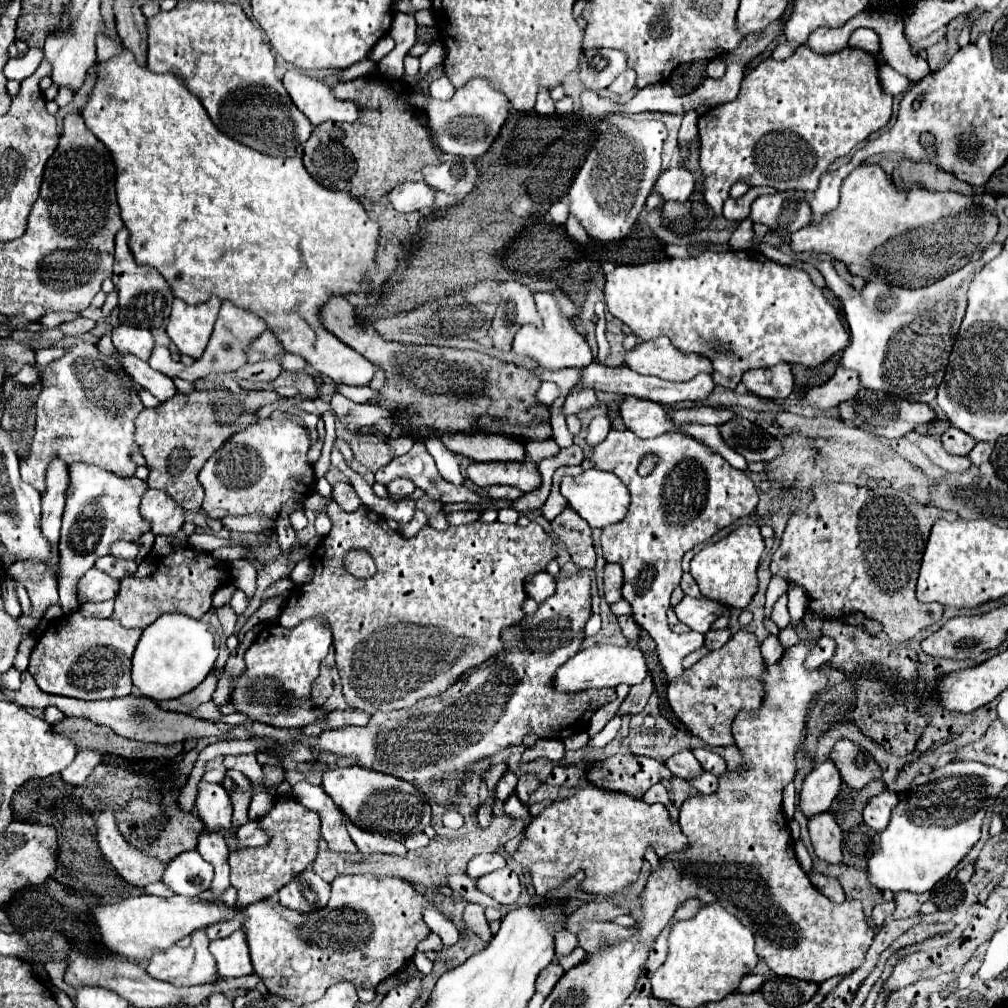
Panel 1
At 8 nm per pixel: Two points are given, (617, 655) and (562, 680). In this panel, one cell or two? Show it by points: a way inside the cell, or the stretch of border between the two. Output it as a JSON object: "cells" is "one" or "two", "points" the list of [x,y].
{"cells":"one","points":[[591,668]]}

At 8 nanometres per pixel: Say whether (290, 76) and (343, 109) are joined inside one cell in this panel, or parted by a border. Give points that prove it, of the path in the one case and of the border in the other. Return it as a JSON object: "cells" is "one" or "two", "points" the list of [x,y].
{"cells":"one","points":[[318,93]]}

